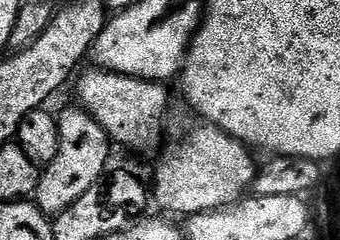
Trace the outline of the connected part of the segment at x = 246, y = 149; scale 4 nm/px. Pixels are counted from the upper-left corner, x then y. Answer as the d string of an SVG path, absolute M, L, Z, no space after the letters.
M201 126L188 132L183 139L168 144L154 167L153 202L155 199L164 210L181 217L229 207L239 202L255 181L256 166L250 156L251 148L218 127Z

